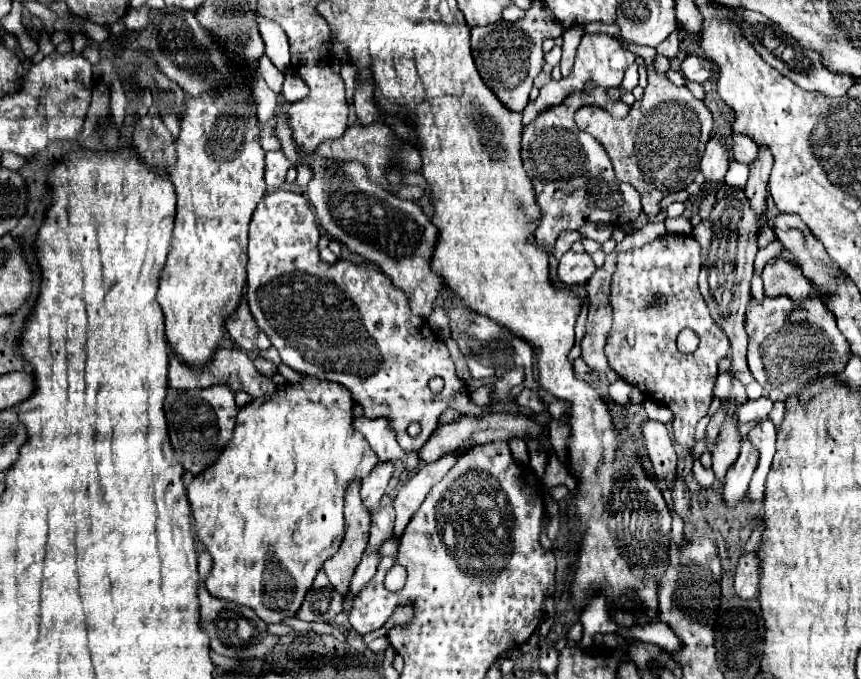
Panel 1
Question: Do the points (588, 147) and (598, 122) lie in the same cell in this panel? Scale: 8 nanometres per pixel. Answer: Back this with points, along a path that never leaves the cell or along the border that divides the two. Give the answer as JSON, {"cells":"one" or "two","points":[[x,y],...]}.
{"cells":"two","points":[[577,124],[578,128],[582,130],[582,132],[591,134],[604,147],[604,150],[606,150],[607,153]]}

